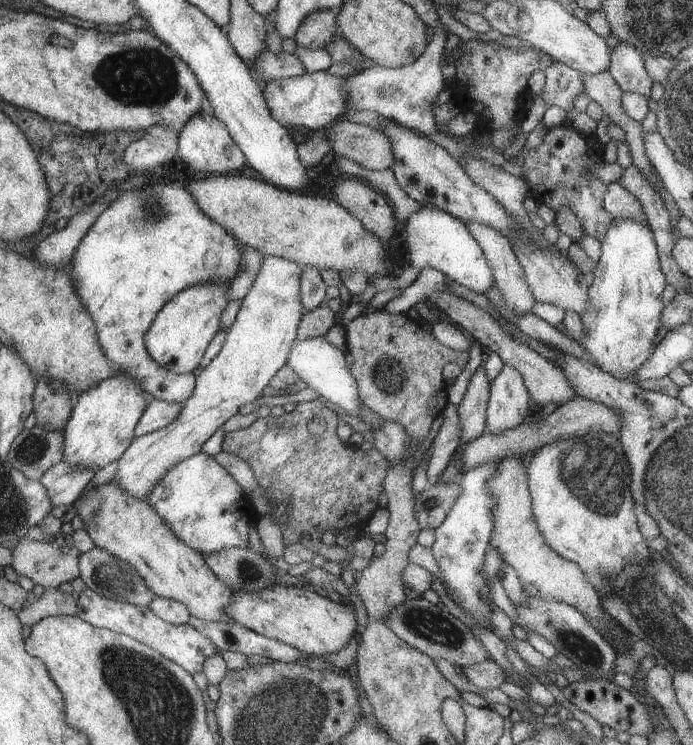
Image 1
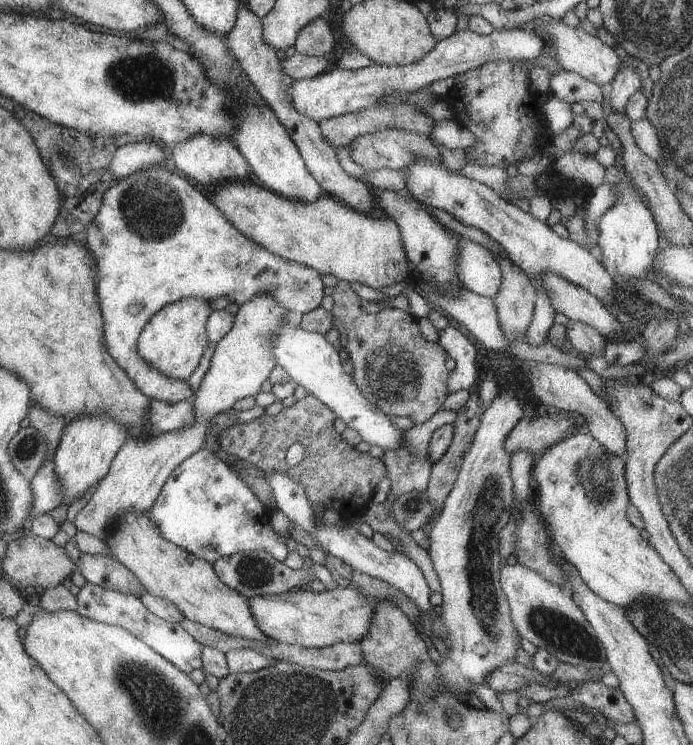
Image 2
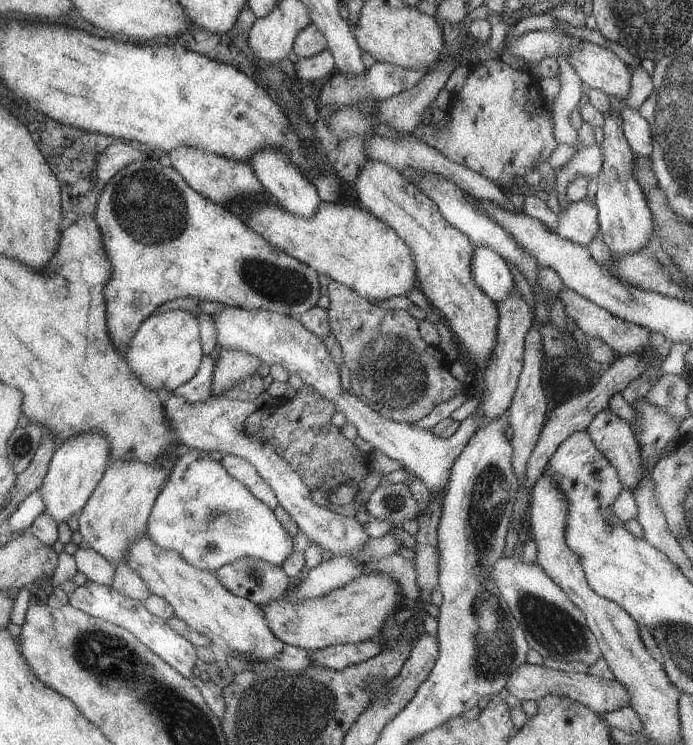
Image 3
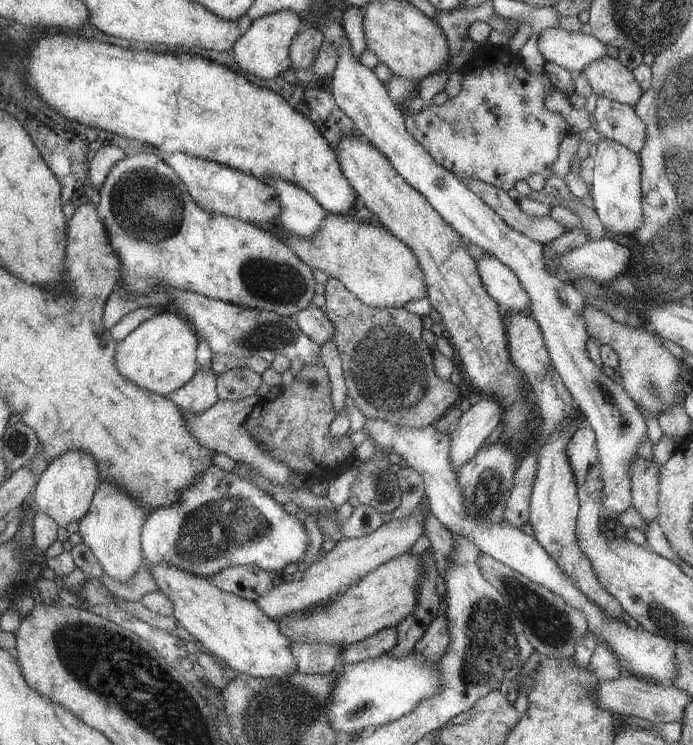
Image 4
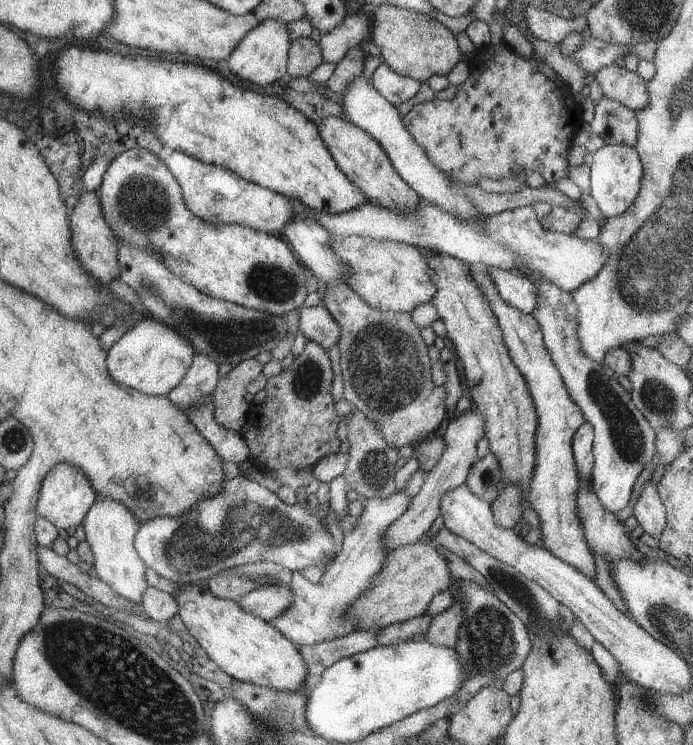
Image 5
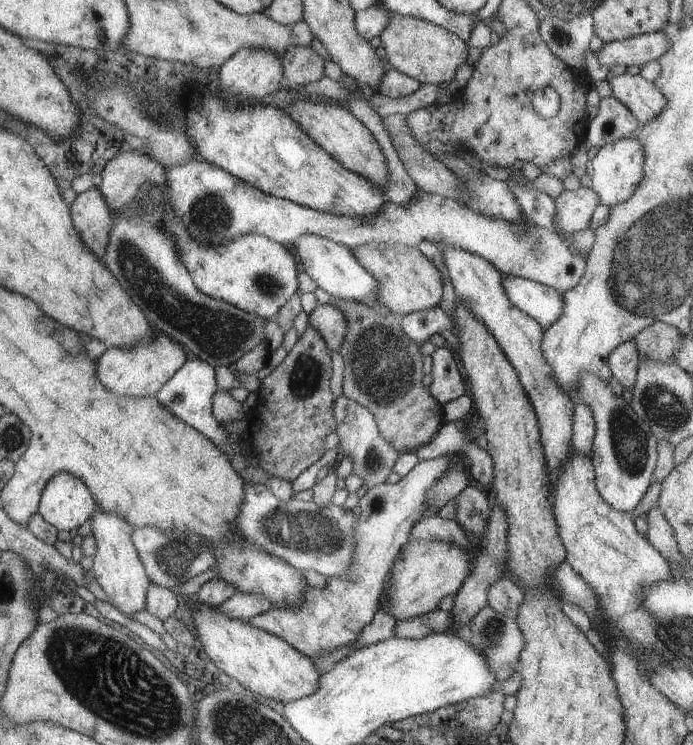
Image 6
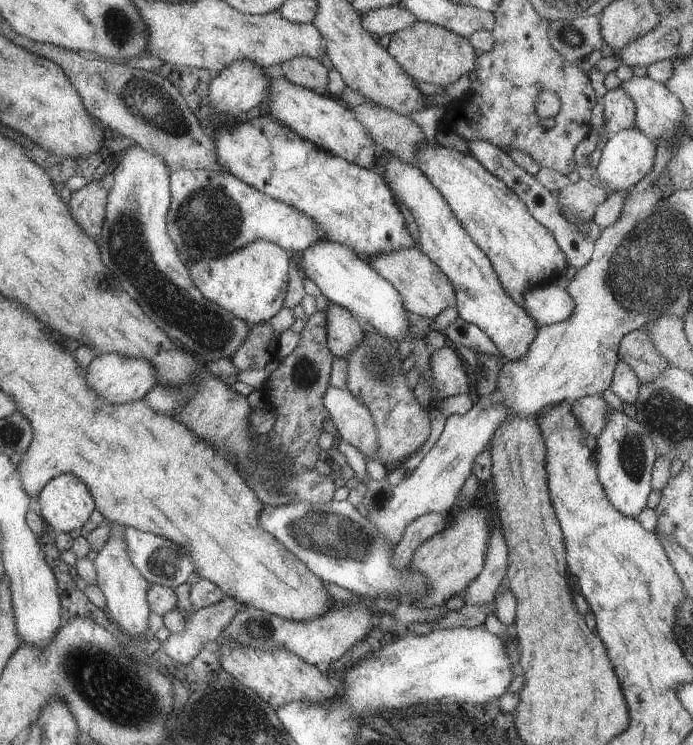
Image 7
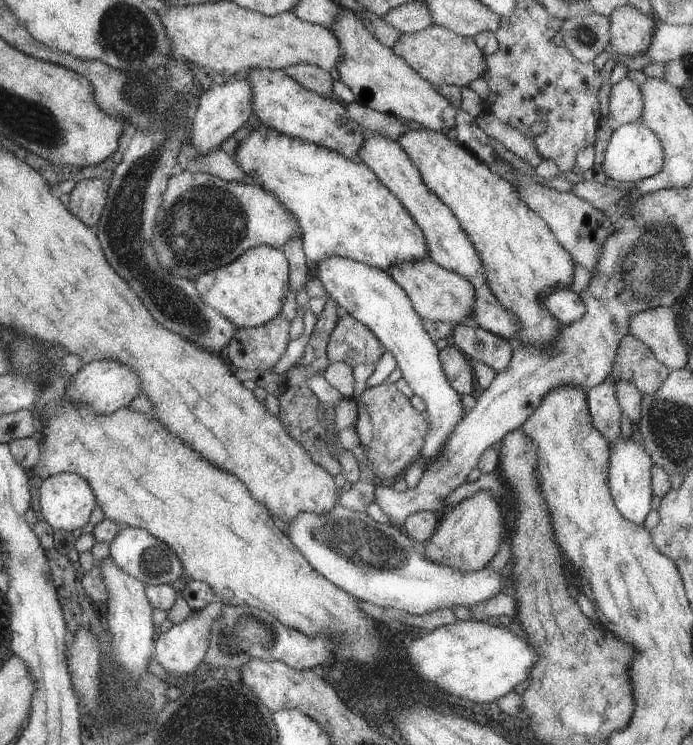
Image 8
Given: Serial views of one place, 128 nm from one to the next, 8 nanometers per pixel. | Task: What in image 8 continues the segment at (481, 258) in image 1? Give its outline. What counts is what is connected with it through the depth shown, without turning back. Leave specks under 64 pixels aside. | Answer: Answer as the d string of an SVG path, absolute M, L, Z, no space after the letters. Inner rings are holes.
M561 288L561 290L555 290L555 292L547 294L541 300L541 304L560 324L577 322L585 314L585 306L583 306L581 298L569 288Z

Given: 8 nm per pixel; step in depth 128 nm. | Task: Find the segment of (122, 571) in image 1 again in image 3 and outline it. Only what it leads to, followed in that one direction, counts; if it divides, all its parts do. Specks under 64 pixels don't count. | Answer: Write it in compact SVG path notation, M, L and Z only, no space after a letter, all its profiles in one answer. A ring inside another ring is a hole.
M77 547L77 550L73 552L73 561L75 562L76 570L85 575L87 580L99 585L111 585L114 567L97 552L89 548Z

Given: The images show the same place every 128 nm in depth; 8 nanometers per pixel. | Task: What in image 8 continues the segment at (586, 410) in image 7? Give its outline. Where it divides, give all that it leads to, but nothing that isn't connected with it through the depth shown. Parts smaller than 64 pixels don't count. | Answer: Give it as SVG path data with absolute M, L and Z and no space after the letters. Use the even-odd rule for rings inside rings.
M603 380L601 384L593 386L585 393L591 424L608 444L613 444L620 434L619 417L622 412L615 398L614 382Z

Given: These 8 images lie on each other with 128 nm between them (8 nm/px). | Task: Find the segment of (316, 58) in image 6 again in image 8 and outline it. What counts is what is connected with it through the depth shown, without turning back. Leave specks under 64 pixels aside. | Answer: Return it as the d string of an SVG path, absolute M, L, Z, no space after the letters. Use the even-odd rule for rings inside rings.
M299 63L286 66L285 74L292 78L303 88L319 94L319 96L329 96L331 94L332 79L329 73L318 66L307 63Z

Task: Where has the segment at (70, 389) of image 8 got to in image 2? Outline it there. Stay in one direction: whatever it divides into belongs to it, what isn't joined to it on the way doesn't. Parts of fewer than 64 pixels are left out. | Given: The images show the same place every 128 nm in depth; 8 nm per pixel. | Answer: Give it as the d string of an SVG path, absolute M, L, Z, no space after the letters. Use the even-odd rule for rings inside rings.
M186 297L163 306L141 330L136 341L139 357L163 377L187 381L196 370L204 349L208 344L204 328L207 318L212 314L207 301Z

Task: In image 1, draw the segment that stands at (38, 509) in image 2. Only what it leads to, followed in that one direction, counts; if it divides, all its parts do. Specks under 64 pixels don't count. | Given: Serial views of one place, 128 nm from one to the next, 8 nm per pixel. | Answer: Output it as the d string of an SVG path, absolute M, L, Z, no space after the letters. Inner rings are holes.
M62 461L45 470L39 484L43 486L53 507L72 505L90 482L95 470L73 467Z

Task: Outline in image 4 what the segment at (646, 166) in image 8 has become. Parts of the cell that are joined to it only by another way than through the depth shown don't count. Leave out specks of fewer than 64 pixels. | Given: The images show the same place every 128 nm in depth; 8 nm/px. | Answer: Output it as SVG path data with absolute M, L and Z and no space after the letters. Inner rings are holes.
M601 137L596 144L593 158L593 174L590 182L590 196L593 210L607 236L629 236L643 224L640 191L640 160L638 154L631 152L619 142Z

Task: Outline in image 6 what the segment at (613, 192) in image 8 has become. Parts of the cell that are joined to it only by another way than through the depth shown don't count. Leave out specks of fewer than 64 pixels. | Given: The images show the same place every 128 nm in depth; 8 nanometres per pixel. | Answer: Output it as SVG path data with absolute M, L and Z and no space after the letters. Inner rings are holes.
M580 186L575 191L563 190L554 203L553 224L569 234L589 226L593 209L598 205L597 194L585 186Z

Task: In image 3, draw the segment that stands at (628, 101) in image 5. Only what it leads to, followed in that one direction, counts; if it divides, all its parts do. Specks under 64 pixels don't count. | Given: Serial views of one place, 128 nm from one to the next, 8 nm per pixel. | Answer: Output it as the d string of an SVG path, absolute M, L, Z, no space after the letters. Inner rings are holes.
M581 41L580 46L565 57L565 60L575 70L582 85L623 102L629 97L629 70L607 48Z

